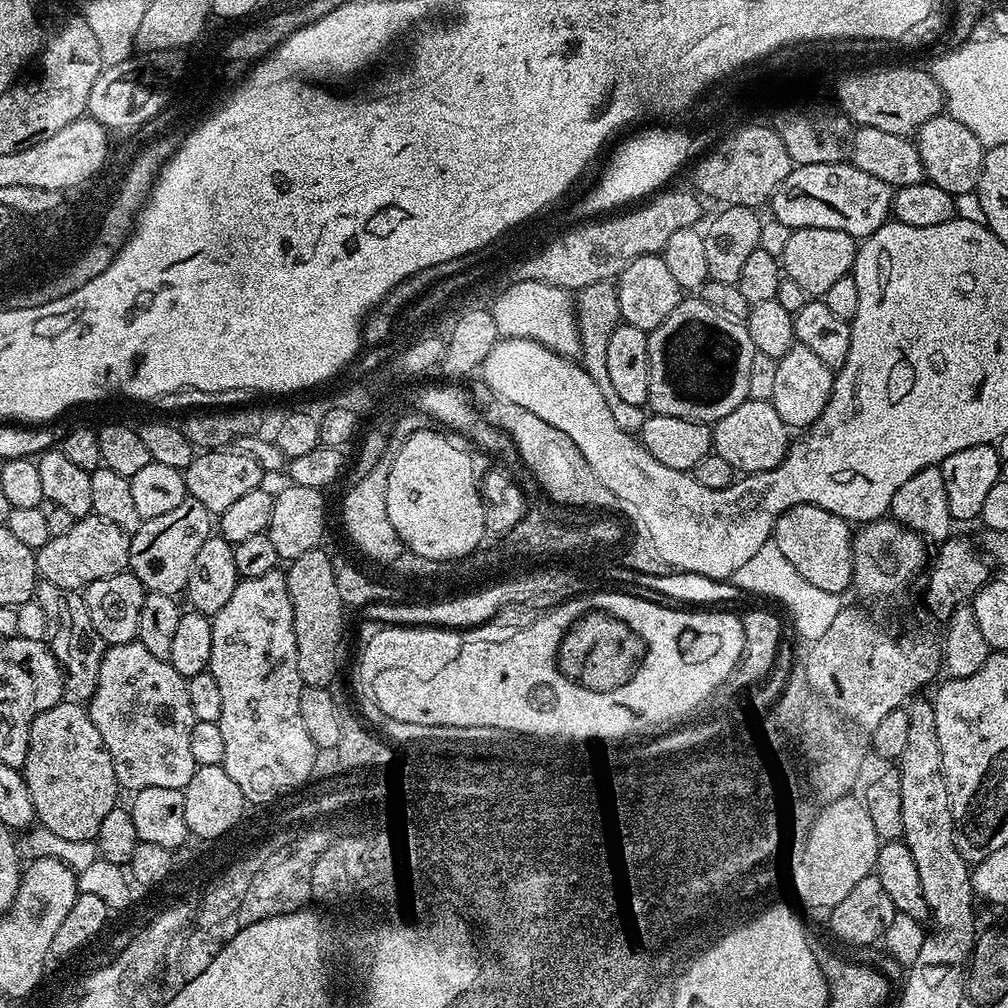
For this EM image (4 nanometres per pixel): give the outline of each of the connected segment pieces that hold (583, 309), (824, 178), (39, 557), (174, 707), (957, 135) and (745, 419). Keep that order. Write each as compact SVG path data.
M611 283L591 284L585 288L579 289L574 296L576 302L576 311L574 313L574 328L580 332L580 356L579 363L598 382L598 390L602 390L602 398L606 398L606 406L610 406L610 414L614 418L615 424L626 434L639 437L644 418L645 409L641 406L633 406L630 402L622 402L618 398L614 386L610 386L610 373L606 371L606 345L610 342L610 334L616 329L617 324L621 323L620 307L616 301L616 289Z
M851 162L798 164L780 183L778 190L774 190L770 216L789 230L825 228L863 238L889 223L893 195L894 189L882 182L882 178L866 174L866 170L858 170Z
M98 515L81 516L66 534L52 536L46 546L35 549L36 571L45 584L62 586L62 590L80 592L98 578L110 578L128 568L130 536L114 522Z
M139 642L105 647L98 686L86 704L114 762L121 789L135 794L150 786L184 789L197 764L190 751L190 730L197 720L190 710L187 679L162 658L154 658Z
M947 114L930 118L916 129L914 143L918 158L922 158L924 175L931 183L942 186L942 190L957 198L971 197L975 193L986 149L970 130L966 130L966 126L962 126L962 122Z
M744 400L738 410L730 410L726 418L717 420L712 428L715 455L726 458L733 470L740 474L770 470L782 462L788 453L790 429L778 418L771 400Z

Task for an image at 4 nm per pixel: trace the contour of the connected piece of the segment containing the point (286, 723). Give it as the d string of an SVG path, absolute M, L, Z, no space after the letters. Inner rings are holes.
M273 570L258 578L244 578L230 594L230 602L222 606L212 621L210 662L208 671L222 690L222 718L219 725L226 745L223 768L234 778L249 805L273 803L291 788L304 784L316 764L318 749L306 734L302 710L298 710L300 695L305 690L304 679L298 674L298 654L294 638L294 610L290 602L288 577L283 571Z

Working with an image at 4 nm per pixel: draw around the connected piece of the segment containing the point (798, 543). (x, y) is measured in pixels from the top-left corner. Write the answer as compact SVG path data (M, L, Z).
M799 504L786 510L772 531L772 540L778 550L782 550L790 566L794 566L806 582L837 594L847 593L852 582L852 538L849 521L813 504Z

